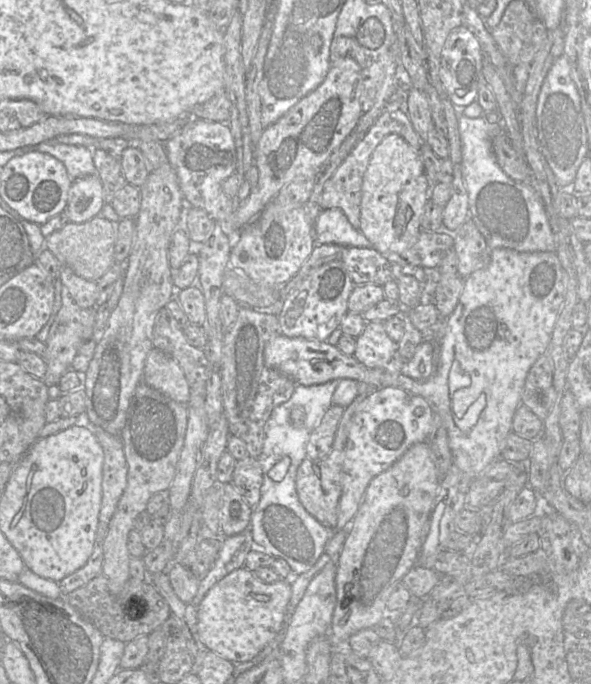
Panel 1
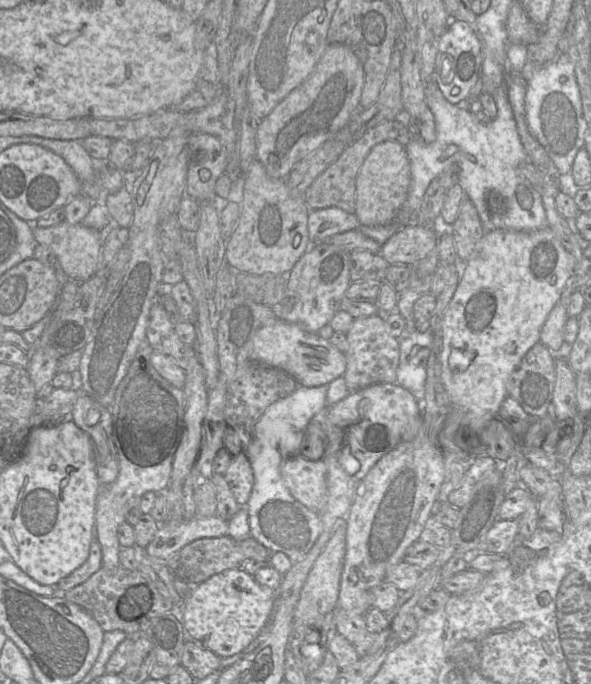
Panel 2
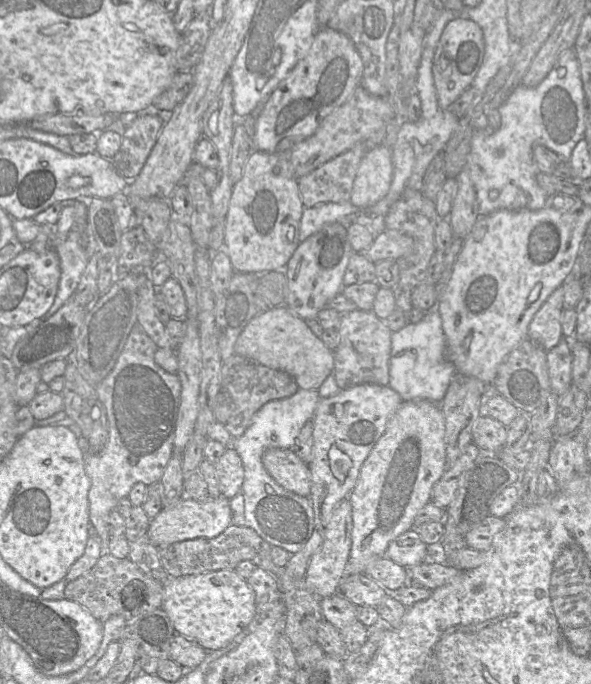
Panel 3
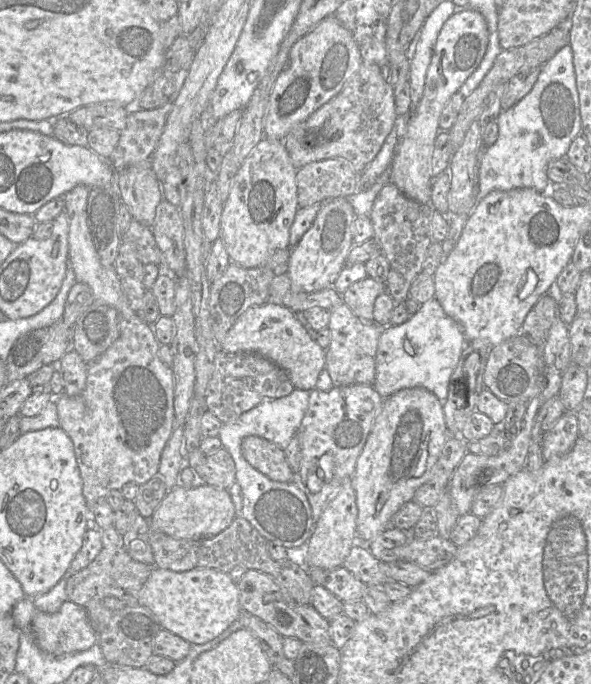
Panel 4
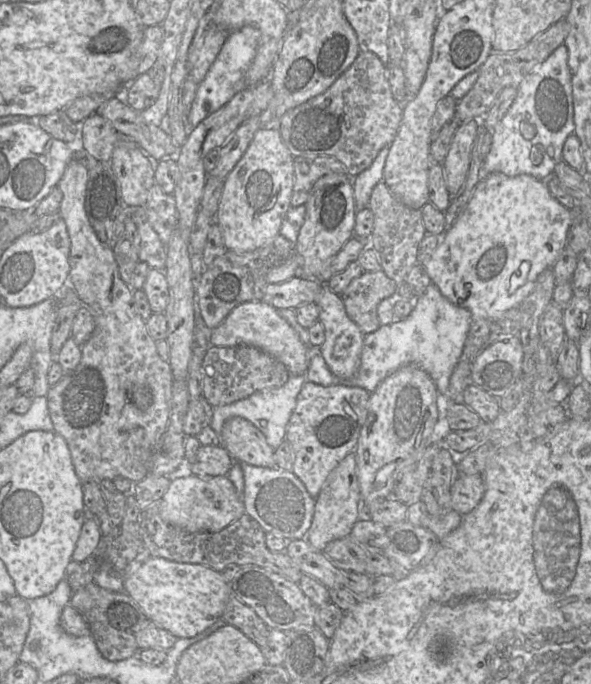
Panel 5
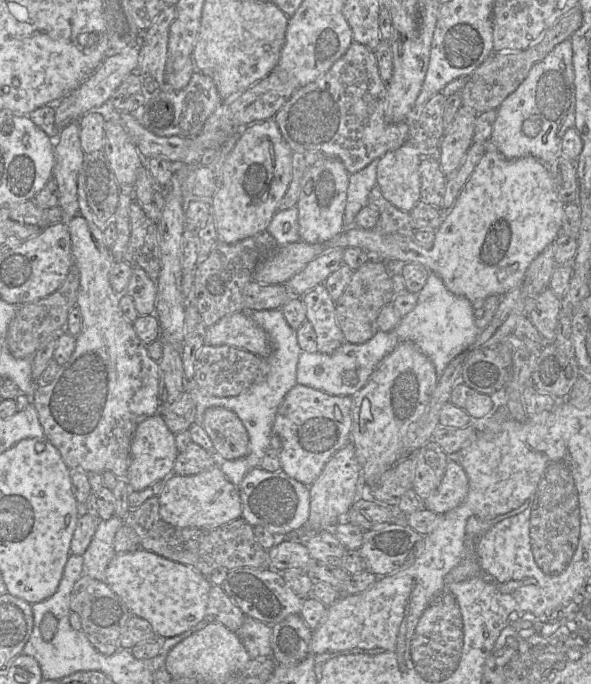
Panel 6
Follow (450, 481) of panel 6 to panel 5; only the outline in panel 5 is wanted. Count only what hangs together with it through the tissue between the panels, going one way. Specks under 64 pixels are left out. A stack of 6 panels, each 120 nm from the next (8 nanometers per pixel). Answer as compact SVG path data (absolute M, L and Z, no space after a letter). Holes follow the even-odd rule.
M457 472L451 487L451 509L460 515L472 512L485 494L482 475L460 475Z

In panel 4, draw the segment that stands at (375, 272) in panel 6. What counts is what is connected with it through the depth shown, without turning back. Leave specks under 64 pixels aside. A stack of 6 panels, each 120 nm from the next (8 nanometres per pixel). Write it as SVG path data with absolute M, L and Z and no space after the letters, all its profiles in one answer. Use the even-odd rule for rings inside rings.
M368 276L351 284L342 294L342 299L361 320L374 322L375 300L385 291L386 283L377 282Z

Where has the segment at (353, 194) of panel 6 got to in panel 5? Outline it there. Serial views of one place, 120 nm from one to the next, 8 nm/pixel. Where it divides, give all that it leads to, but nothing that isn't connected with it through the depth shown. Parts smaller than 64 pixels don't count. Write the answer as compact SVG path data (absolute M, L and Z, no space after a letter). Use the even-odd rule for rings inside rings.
M389 146L382 148L373 163L366 170L352 177L356 212L358 209L368 207L374 187L383 181L384 166L388 153Z

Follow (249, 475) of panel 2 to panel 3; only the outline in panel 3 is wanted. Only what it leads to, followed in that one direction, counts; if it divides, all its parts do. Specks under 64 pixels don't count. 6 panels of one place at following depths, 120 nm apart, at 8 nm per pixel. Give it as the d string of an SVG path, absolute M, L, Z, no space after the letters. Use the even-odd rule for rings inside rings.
M227 446L224 454L212 463L223 497L228 500L241 492L244 468L239 454L232 446Z

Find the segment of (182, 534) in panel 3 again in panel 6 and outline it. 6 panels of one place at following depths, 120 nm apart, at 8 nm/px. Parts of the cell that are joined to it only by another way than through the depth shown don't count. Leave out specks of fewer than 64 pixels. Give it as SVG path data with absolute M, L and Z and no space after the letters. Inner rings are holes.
M219 465L195 475L171 473L159 494L159 514L163 521L177 528L217 528L242 515L242 504L238 488L221 471Z

